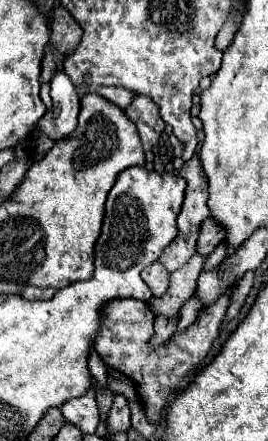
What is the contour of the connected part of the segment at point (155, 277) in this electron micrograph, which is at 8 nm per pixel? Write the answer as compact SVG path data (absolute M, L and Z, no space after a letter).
M155 261L153 265L149 265L141 273L141 277L149 285L149 289L153 291L153 297L161 297L169 289L169 273L167 273L167 269L159 261Z

